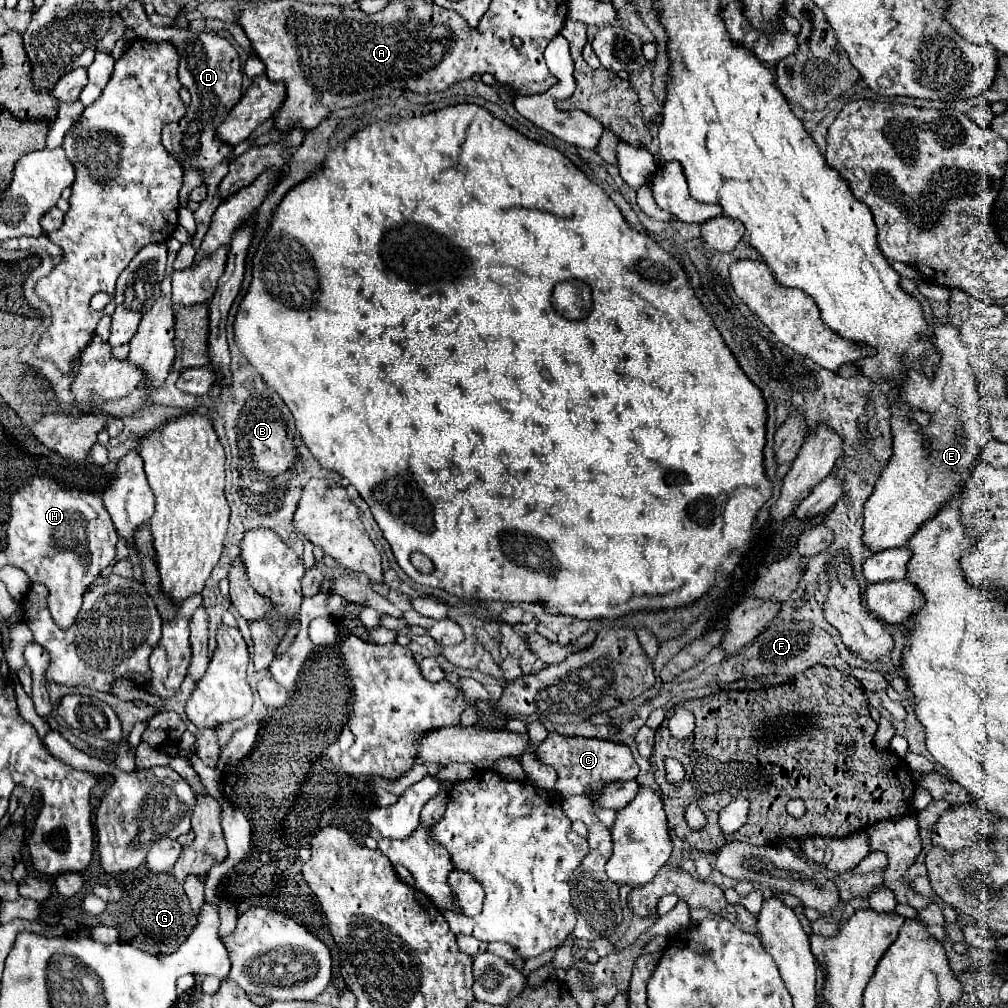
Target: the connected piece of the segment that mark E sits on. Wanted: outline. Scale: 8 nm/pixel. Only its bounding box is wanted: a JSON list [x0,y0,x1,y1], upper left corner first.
[864,324,992,552]

